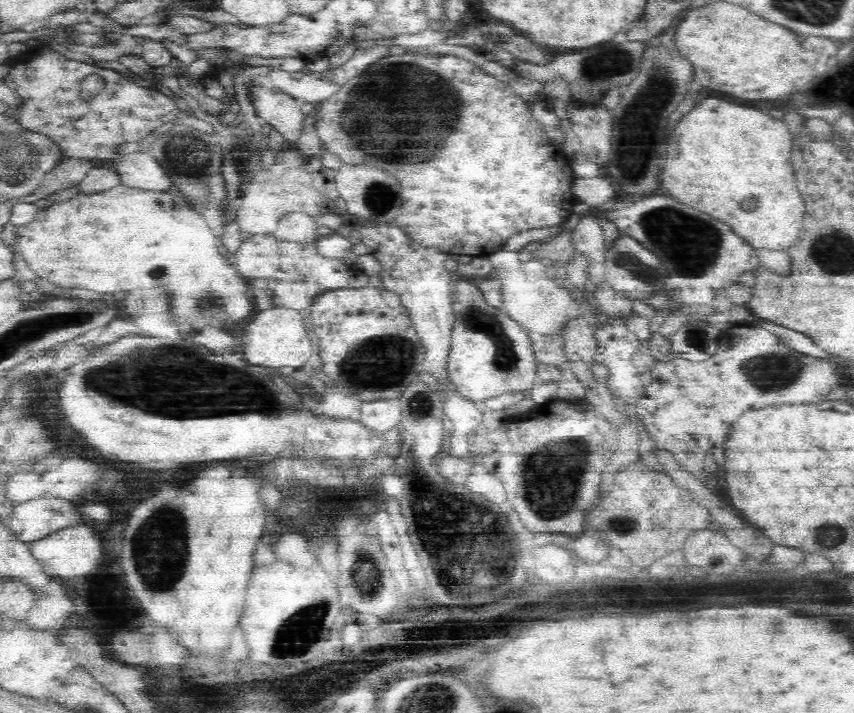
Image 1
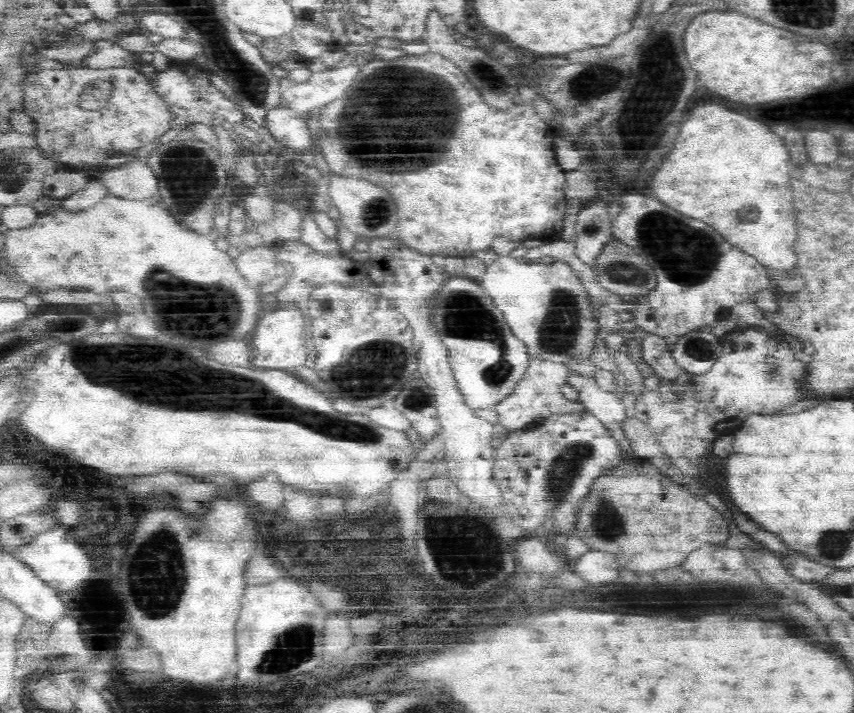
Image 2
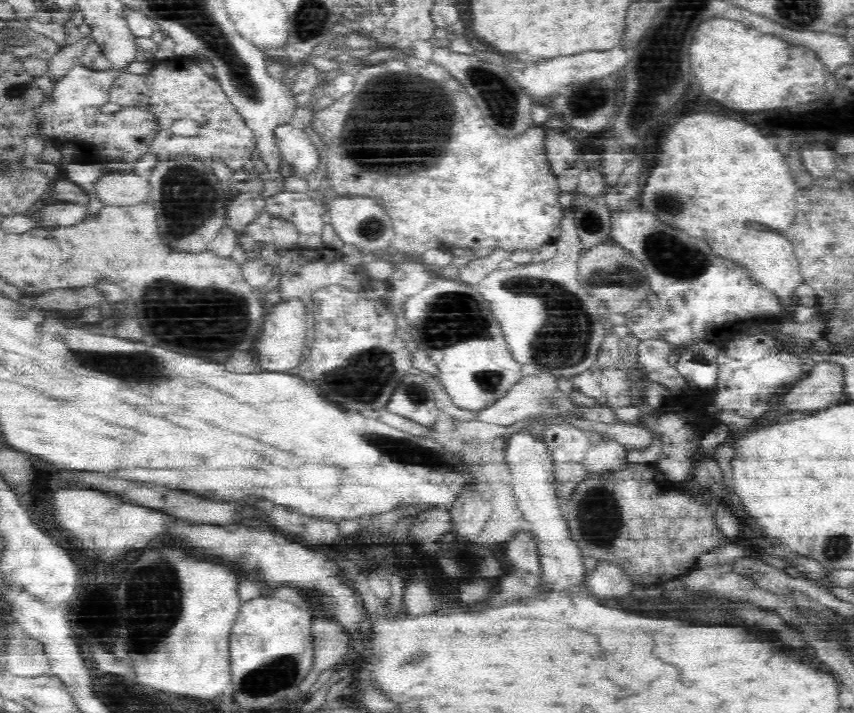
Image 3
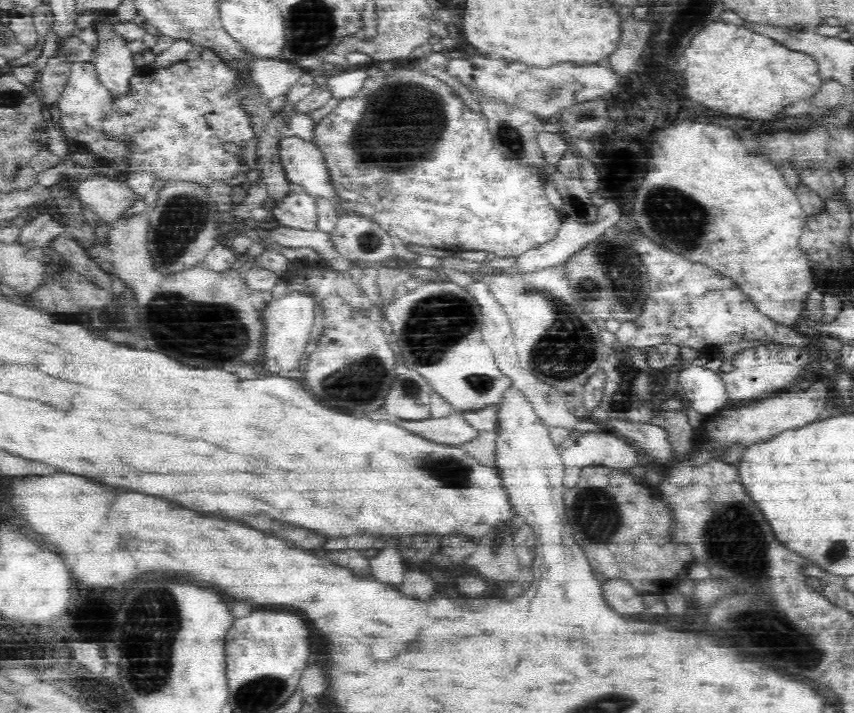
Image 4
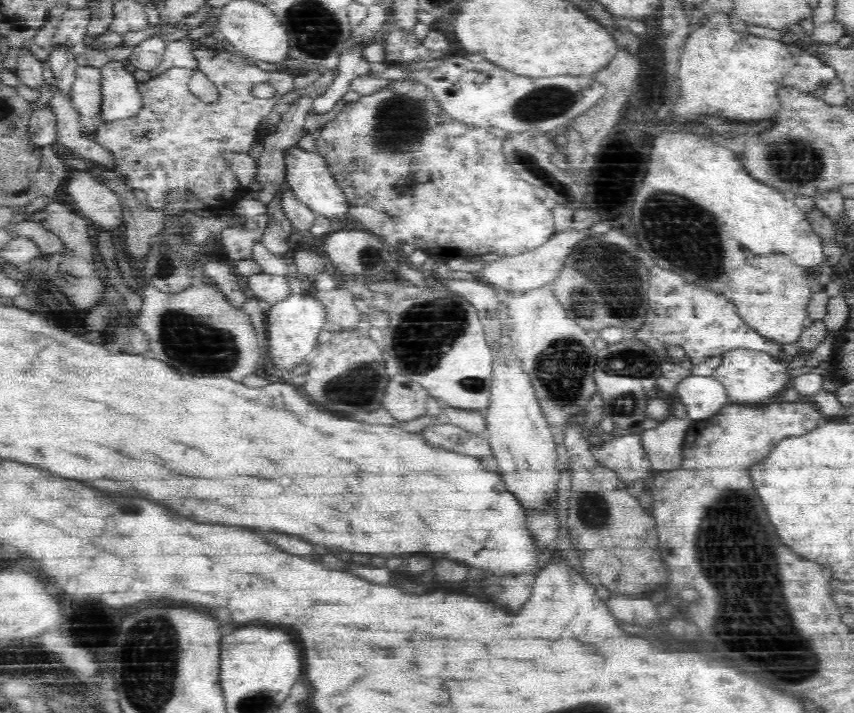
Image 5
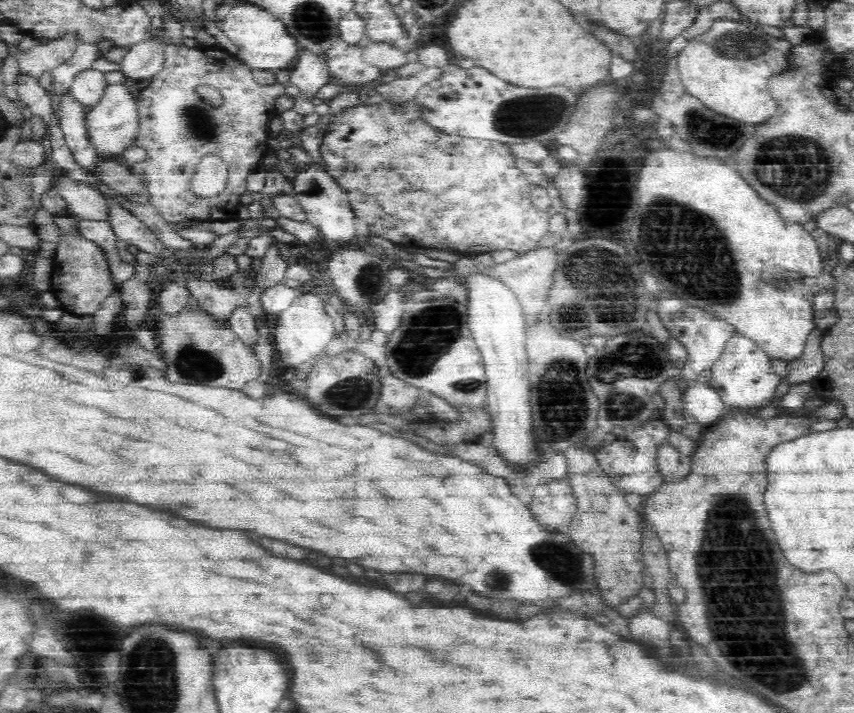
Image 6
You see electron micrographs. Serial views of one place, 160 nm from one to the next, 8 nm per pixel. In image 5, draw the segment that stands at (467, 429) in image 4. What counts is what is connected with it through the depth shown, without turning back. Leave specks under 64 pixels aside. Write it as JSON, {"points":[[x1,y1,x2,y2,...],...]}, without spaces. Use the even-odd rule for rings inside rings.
{"points":[[449,421,427,425,422,430,422,437,434,447,465,455,480,457,491,454,490,444,483,434,468,432]]}

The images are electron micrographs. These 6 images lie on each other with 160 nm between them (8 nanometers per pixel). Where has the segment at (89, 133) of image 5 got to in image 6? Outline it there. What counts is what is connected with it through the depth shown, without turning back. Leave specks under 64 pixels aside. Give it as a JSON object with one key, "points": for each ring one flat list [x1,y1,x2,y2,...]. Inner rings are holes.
{"points":[[90,67,81,70,74,76,70,89,74,98,89,109,102,98,106,84,104,72]]}

